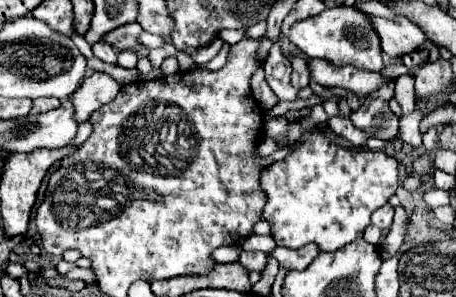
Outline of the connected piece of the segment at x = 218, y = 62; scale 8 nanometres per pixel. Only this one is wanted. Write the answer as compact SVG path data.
M224 43L223 48L221 48L219 54L217 54L217 56L215 56L215 58L213 58L213 60L211 60L211 62L207 63L205 66L196 65L196 67L198 67L198 68L206 67L210 70L221 69L227 61L229 49L230 49L230 45L227 43Z

